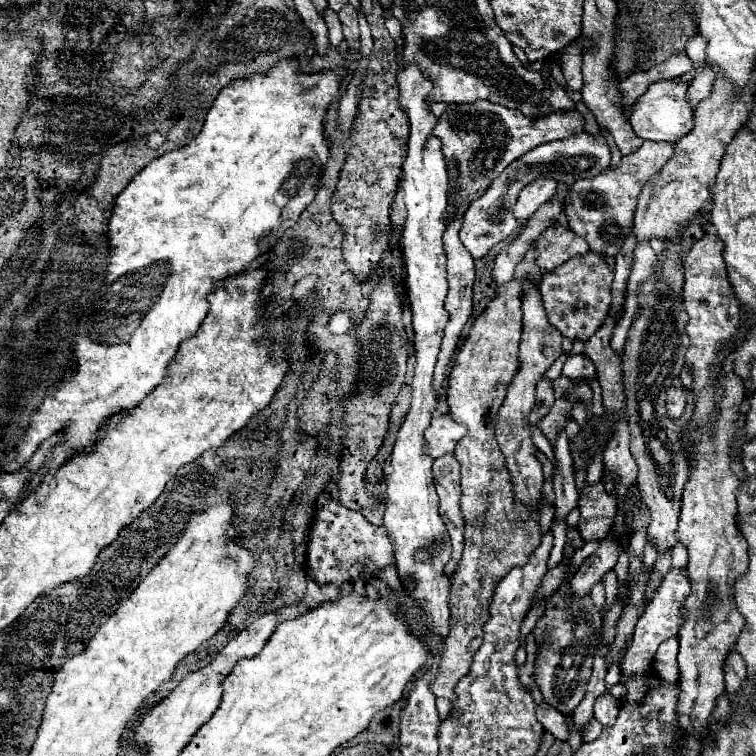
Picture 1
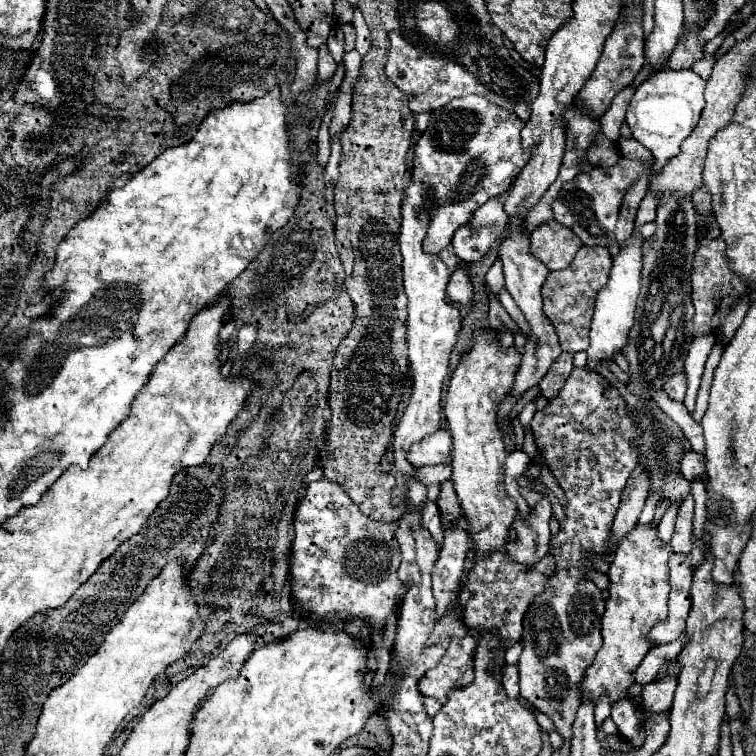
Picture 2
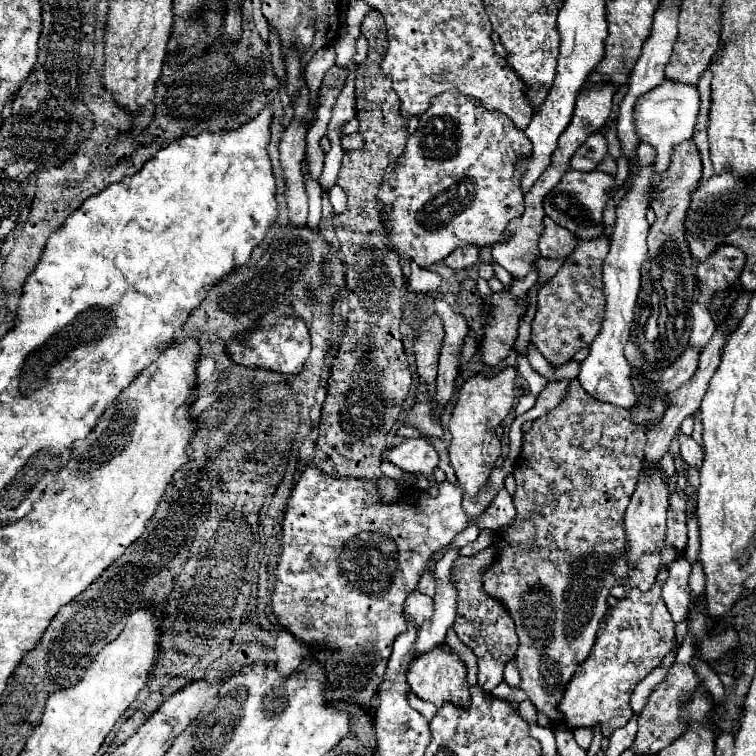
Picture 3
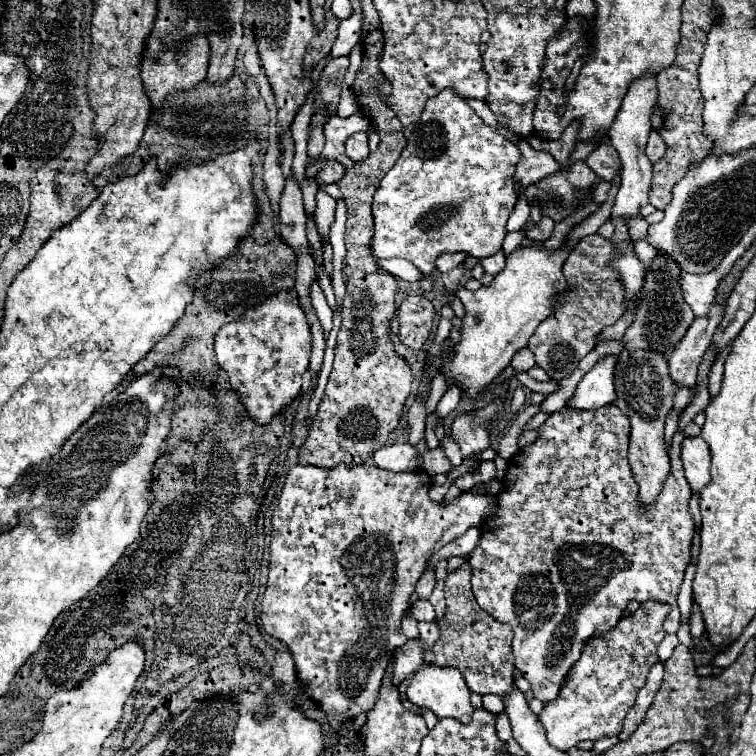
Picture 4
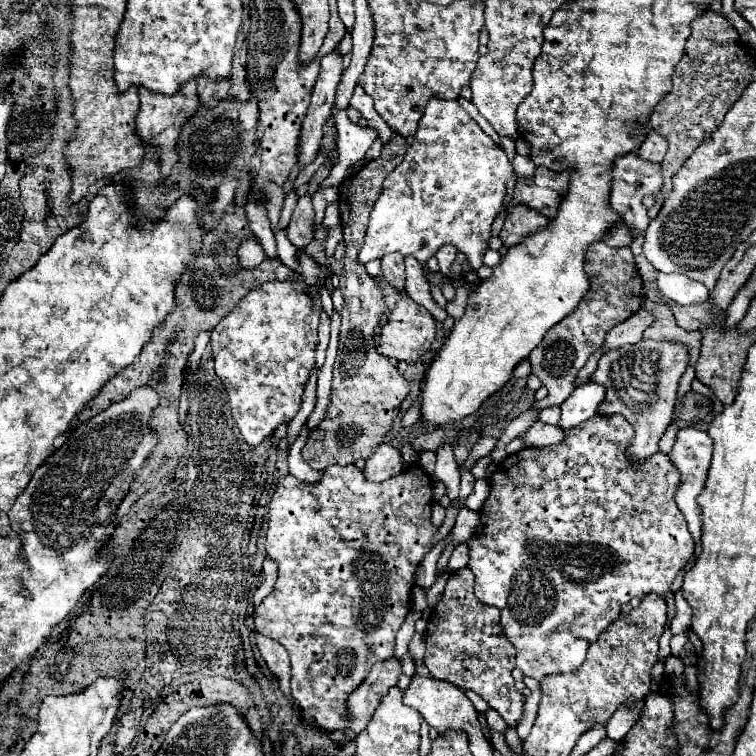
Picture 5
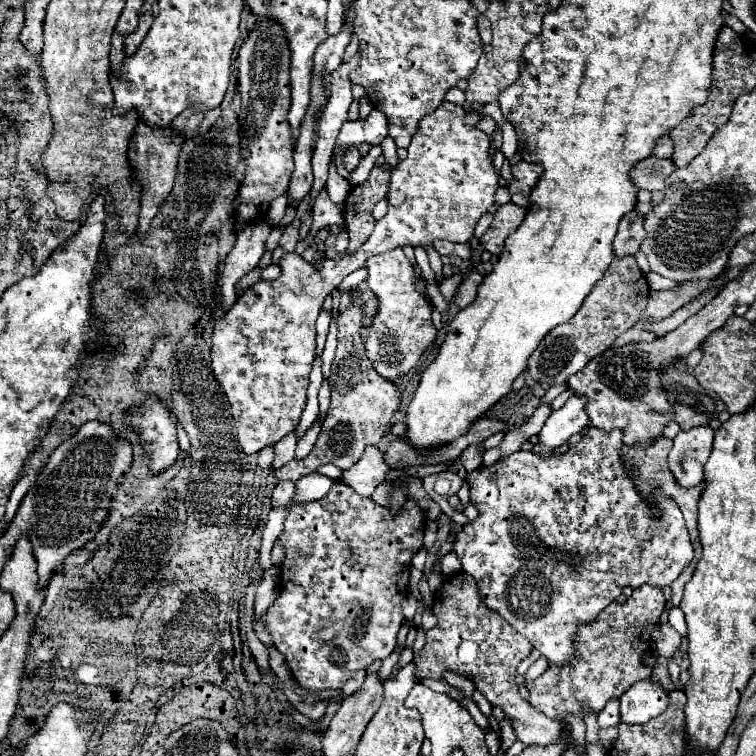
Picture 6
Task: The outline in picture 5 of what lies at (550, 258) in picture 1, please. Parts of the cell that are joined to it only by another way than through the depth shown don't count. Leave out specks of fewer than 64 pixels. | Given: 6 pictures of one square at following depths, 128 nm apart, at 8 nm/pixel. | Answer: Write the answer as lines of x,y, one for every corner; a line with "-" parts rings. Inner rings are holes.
518,204
506,216
500,238
504,240
506,246
514,246
514,244
520,244
526,236
544,230
546,226
548,226
546,216
542,216
540,212
536,212
536,210
528,208
528,206

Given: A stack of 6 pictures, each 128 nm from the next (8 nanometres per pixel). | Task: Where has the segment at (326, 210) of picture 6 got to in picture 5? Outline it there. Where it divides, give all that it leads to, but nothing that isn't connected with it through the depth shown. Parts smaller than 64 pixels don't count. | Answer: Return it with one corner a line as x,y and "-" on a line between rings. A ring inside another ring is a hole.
336,108
332,114
338,130
338,164
332,166
330,176
322,182
322,186
340,186
348,178
348,166
362,160
366,150
372,146
378,134
372,128
360,128
348,120
348,112
344,108

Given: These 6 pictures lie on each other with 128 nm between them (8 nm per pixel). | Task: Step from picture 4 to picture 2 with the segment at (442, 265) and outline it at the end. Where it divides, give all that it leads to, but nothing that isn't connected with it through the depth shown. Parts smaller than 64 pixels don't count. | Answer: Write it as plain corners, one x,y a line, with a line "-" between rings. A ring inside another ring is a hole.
512,186
496,196
496,200
488,200
488,204
482,204
478,210
474,210
472,220
454,234
452,246
462,262
472,264
482,260
488,248
508,230
504,202
510,196
510,190

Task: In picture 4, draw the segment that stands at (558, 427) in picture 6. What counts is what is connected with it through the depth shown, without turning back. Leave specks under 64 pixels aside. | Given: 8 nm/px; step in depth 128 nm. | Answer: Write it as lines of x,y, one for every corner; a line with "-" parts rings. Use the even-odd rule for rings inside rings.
604,354
596,362
596,366
580,380
568,406
580,408
580,410
594,410
616,400
614,368
618,360
620,360
618,354

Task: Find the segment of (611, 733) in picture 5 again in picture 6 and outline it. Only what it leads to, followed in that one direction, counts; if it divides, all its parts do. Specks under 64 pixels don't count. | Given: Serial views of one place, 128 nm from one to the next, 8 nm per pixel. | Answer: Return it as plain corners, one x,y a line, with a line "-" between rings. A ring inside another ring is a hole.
640,680
620,698
620,722
644,724
654,716
662,714
666,706
666,690
660,684
654,684
652,680

